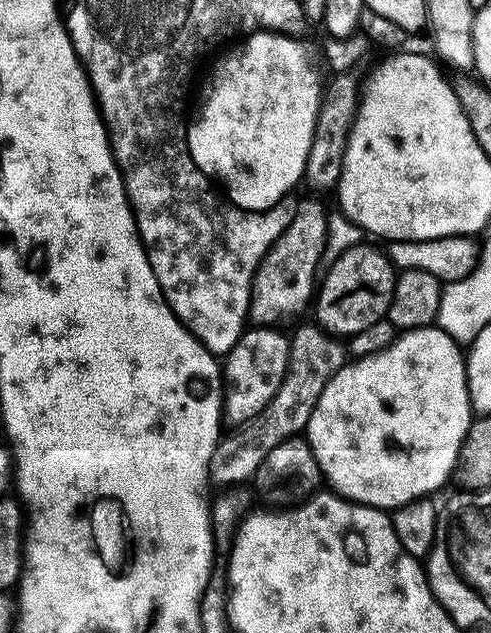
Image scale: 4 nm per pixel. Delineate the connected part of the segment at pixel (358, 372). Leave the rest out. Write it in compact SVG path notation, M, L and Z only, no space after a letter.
M437 325L421 326L399 333L388 348L339 367L316 400L304 437L333 493L347 502L393 512L410 502L434 496L430 494L436 493L449 478L451 481L471 421L466 360L459 343L452 341Z

